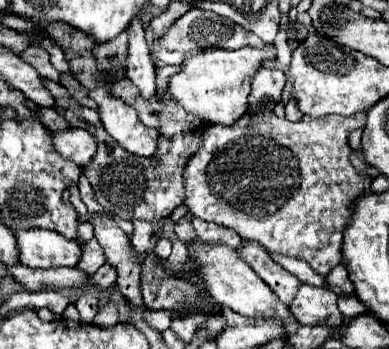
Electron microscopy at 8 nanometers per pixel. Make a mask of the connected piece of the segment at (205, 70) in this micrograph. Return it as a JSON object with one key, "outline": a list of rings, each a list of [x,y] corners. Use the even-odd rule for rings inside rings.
{"outline":[[[242,47],[238,51],[202,51],[194,57],[186,57],[186,61],[182,63],[182,71],[168,77],[166,93],[174,103],[182,105],[204,125],[232,125],[246,113],[250,79],[258,71],[260,61],[272,57],[276,57],[276,49],[258,51],[252,47]]]}

